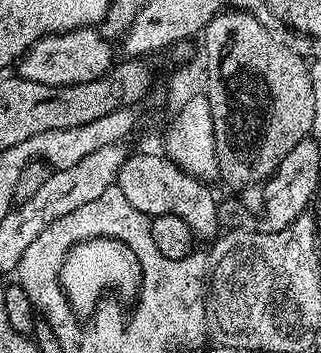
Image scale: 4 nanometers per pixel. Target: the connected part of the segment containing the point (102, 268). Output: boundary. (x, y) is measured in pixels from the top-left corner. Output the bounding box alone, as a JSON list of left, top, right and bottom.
[60,238,142,316]

